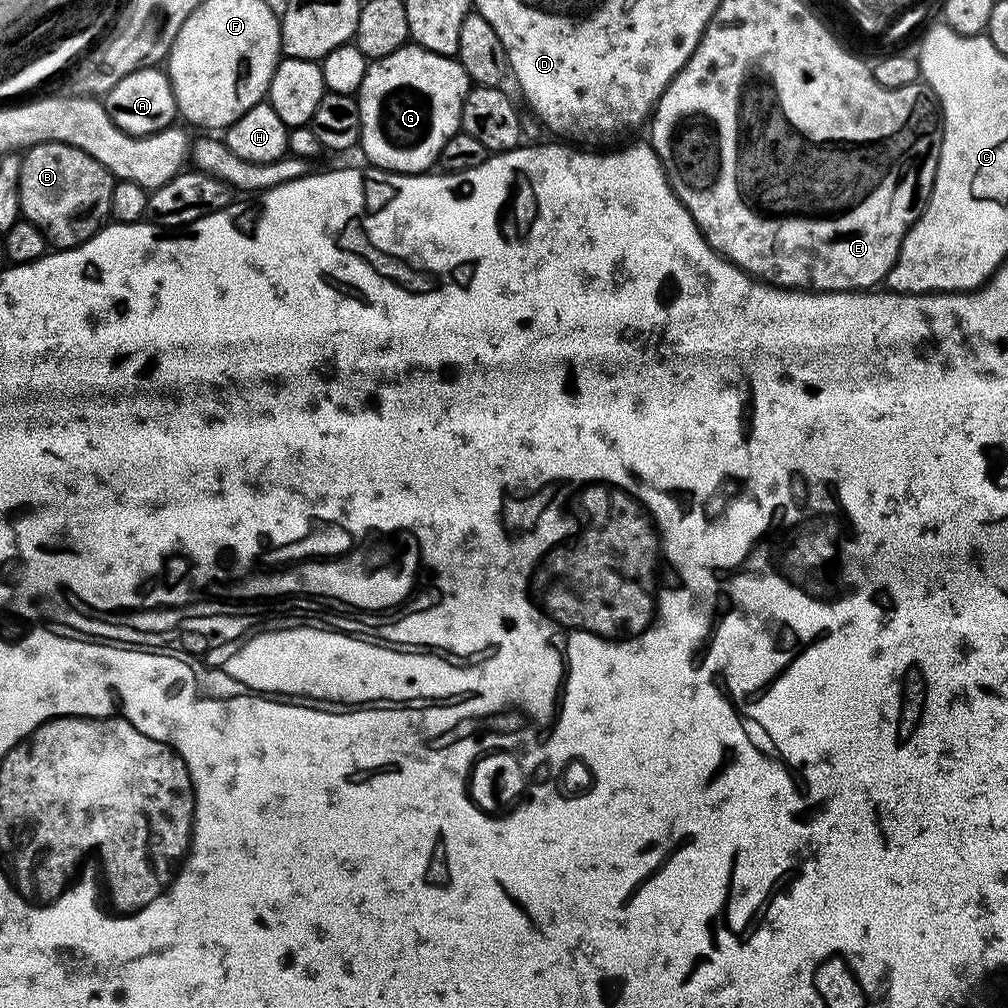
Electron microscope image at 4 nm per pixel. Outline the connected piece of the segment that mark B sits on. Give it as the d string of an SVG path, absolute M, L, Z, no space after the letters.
M35 144L20 156L18 202L20 215L44 235L53 249L79 248L101 228L105 227L112 211L114 177L97 160L69 144Z

